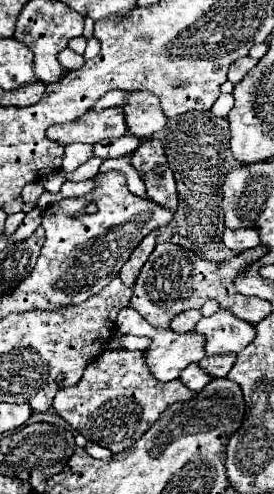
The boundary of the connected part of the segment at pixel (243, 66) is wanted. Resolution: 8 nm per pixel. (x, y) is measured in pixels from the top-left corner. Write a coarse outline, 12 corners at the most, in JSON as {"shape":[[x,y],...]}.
{"shape":[[251,56],[235,60],[229,68],[229,82],[241,82],[257,60]]}

